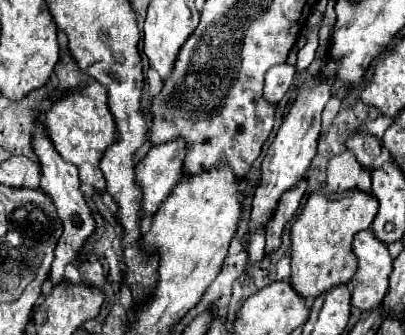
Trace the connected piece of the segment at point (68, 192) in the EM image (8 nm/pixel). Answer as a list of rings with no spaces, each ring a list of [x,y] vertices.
[[[37,124],[35,132],[33,132],[33,148],[35,148],[35,154],[41,162],[41,190],[45,194],[49,194],[57,206],[57,212],[59,212],[59,218],[63,222],[63,234],[57,242],[57,250],[55,250],[55,260],[53,260],[53,266],[51,266],[51,282],[53,286],[65,282],[65,266],[67,264],[77,264],[79,258],[81,258],[81,248],[85,246],[85,242],[89,240],[89,236],[95,232],[95,218],[93,218],[93,212],[91,208],[87,206],[85,202],[85,196],[81,192],[81,182],[79,182],[79,170],[77,166],[73,164],[67,164],[53,148],[51,140],[47,138],[45,130],[41,124]]]

